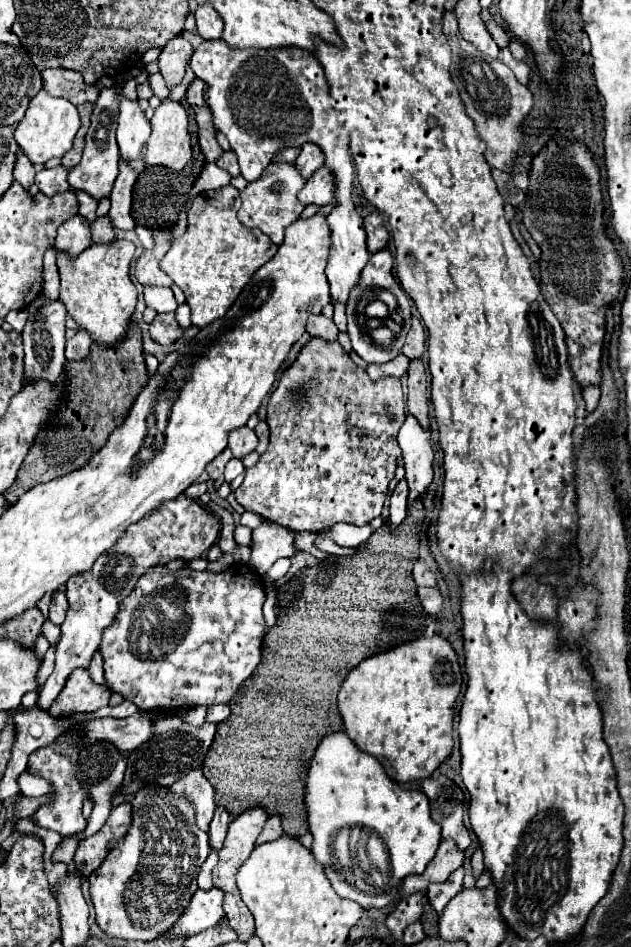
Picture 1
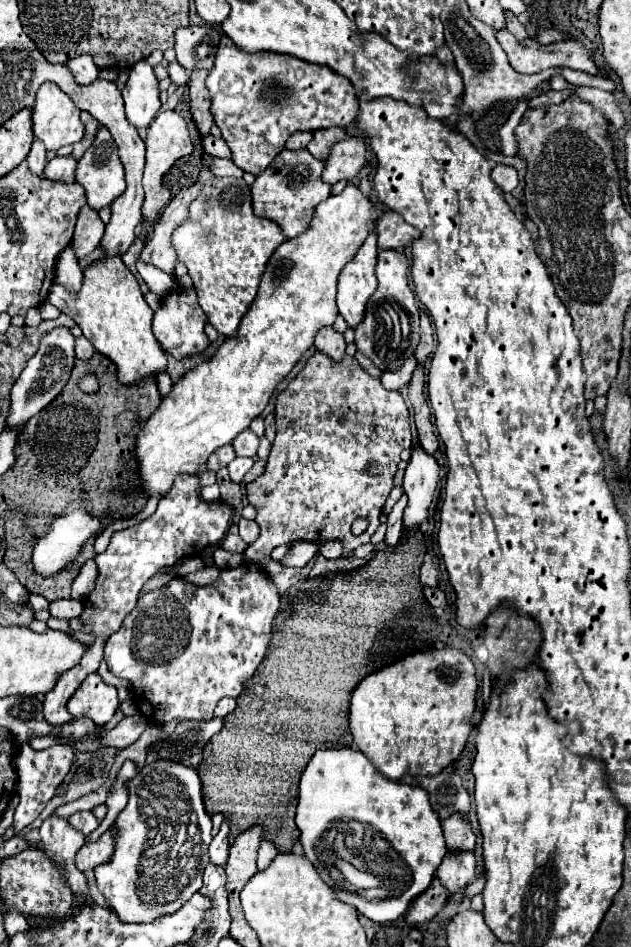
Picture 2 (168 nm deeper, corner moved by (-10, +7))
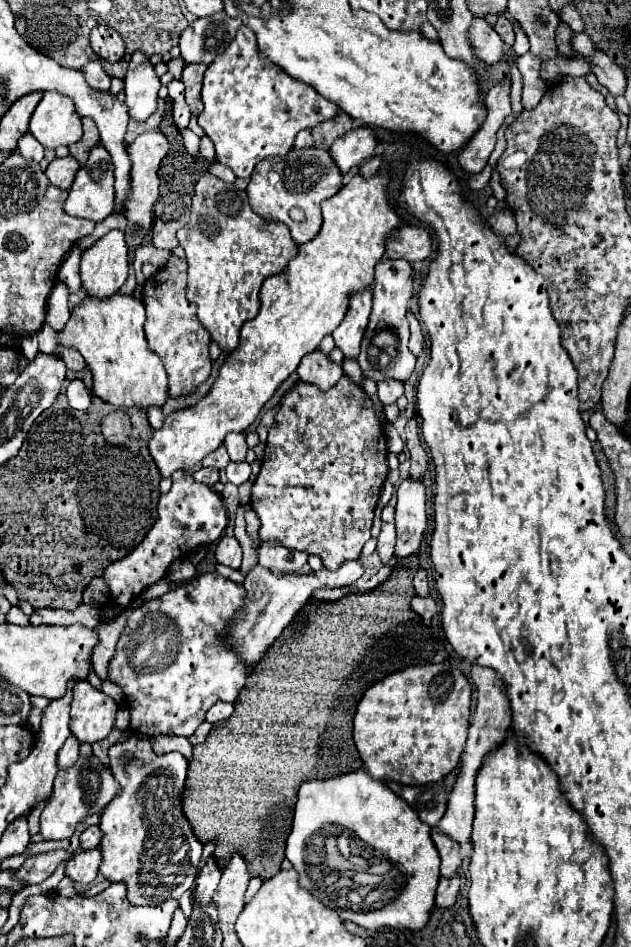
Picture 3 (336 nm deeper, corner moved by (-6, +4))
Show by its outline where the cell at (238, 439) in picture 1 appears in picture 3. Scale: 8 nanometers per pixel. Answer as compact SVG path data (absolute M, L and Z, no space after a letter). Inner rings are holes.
M230 433L224 439L224 447L228 449L228 455L232 461L244 461L246 453L248 453L248 445L246 445L246 435L244 433Z

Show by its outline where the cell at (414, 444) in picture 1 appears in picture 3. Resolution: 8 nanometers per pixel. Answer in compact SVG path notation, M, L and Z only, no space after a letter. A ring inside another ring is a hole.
M402 479L396 505L396 555L408 557L420 547L428 515L426 515L426 485L422 479Z

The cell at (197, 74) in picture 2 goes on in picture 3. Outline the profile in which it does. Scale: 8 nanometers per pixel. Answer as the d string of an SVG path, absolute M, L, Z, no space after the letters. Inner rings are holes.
M186 65L182 73L182 83L186 85L186 103L192 111L192 115L198 115L202 111L202 99L200 99L200 89L202 89L202 79L204 79L206 67L202 65Z

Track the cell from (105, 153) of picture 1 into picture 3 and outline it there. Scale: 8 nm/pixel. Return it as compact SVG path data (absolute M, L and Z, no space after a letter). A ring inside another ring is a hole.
M94 145L90 149L90 157L86 161L84 167L78 169L76 179L70 187L70 195L64 203L64 209L68 215L74 217L86 217L92 221L102 221L104 217L108 217L112 213L114 207L114 167L112 167L112 159L110 153L102 147L102 145Z

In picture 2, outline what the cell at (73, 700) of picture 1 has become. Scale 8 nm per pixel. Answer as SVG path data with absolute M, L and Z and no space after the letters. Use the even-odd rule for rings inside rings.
M90 674L68 700L68 712L74 718L88 718L96 726L104 726L110 722L114 712L118 710L120 700L116 696L116 688L102 682L98 674Z

